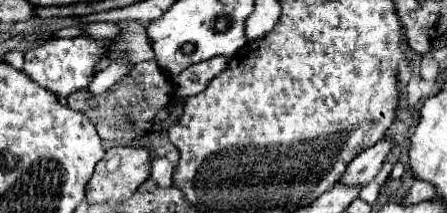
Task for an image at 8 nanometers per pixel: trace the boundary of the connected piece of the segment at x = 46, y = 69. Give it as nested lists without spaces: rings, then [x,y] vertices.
[[[85,35],[75,39],[51,39],[45,45],[37,49],[29,49],[25,53],[23,73],[27,73],[37,85],[51,91],[55,97],[65,99],[71,93],[85,89],[91,83],[95,63],[103,59],[103,55],[99,55],[99,47],[103,47],[103,43],[105,41],[95,41]]]

